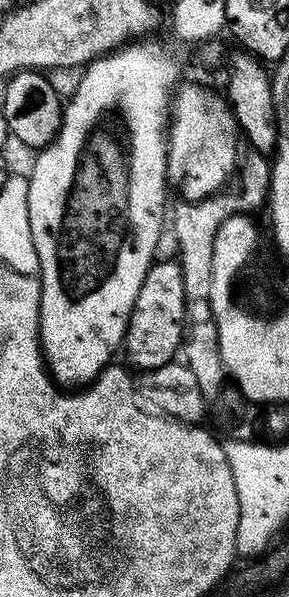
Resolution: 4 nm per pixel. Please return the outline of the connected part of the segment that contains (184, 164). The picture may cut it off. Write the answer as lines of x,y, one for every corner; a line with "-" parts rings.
184,83
176,88
171,100
165,177
170,188
181,187
182,200
192,201
213,195
234,178
239,167
239,126
233,108
222,96
220,99
215,92
204,91
197,83

